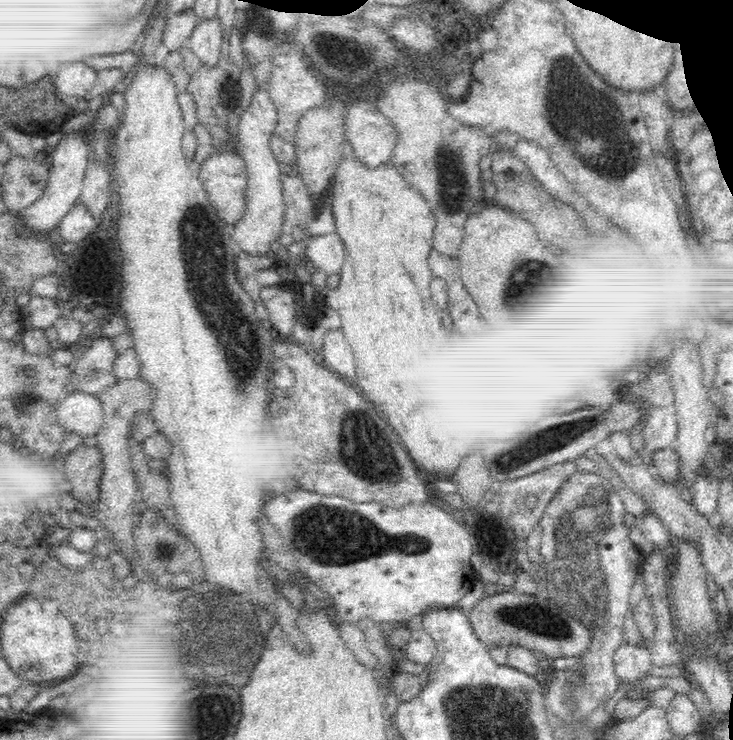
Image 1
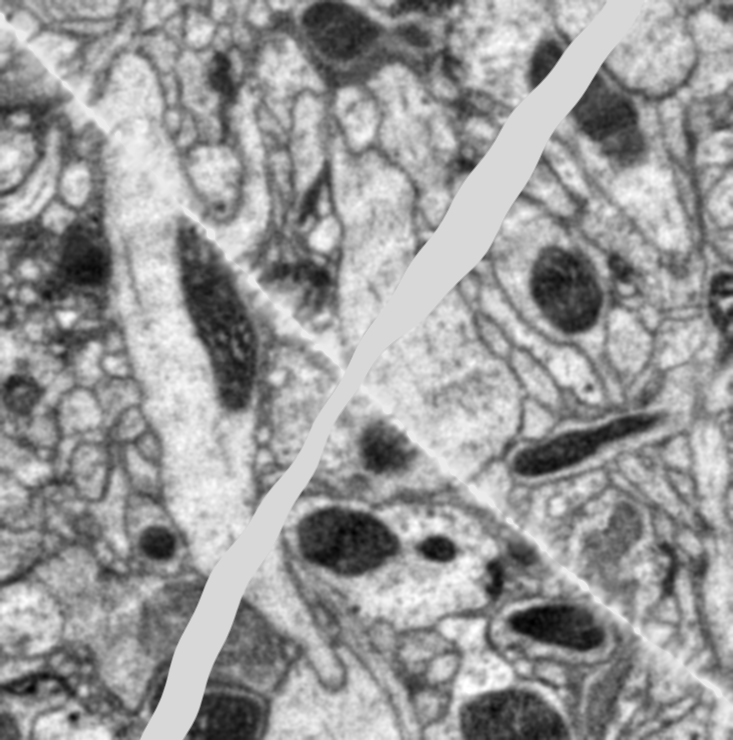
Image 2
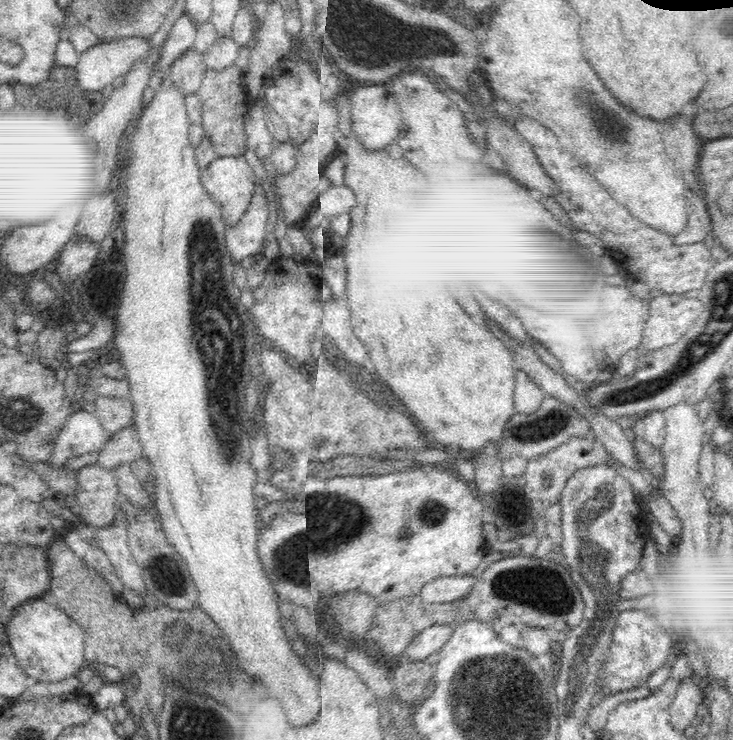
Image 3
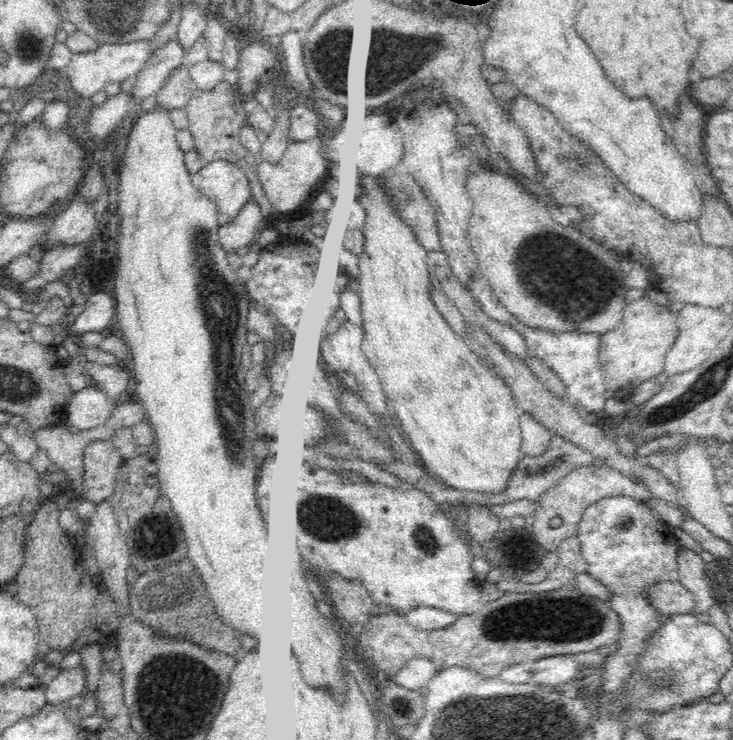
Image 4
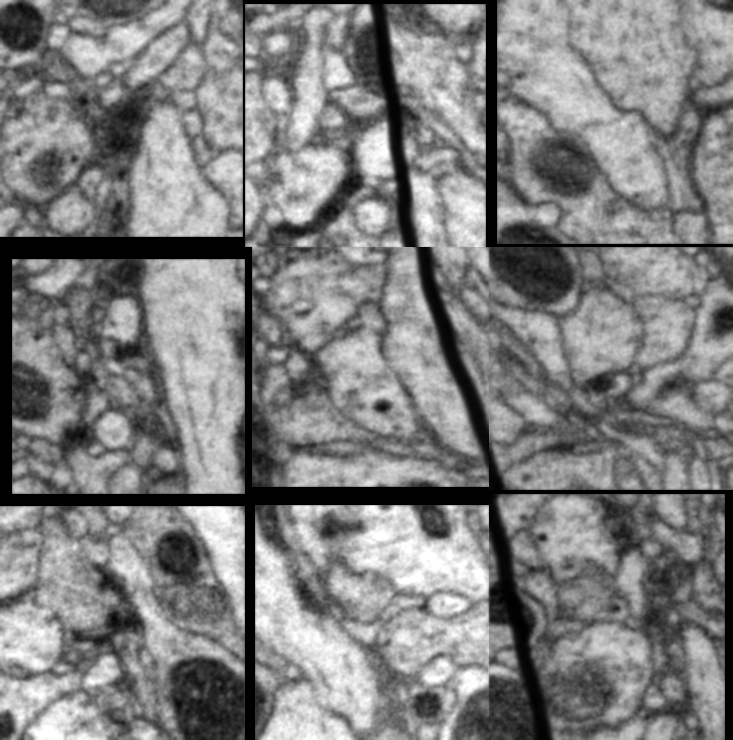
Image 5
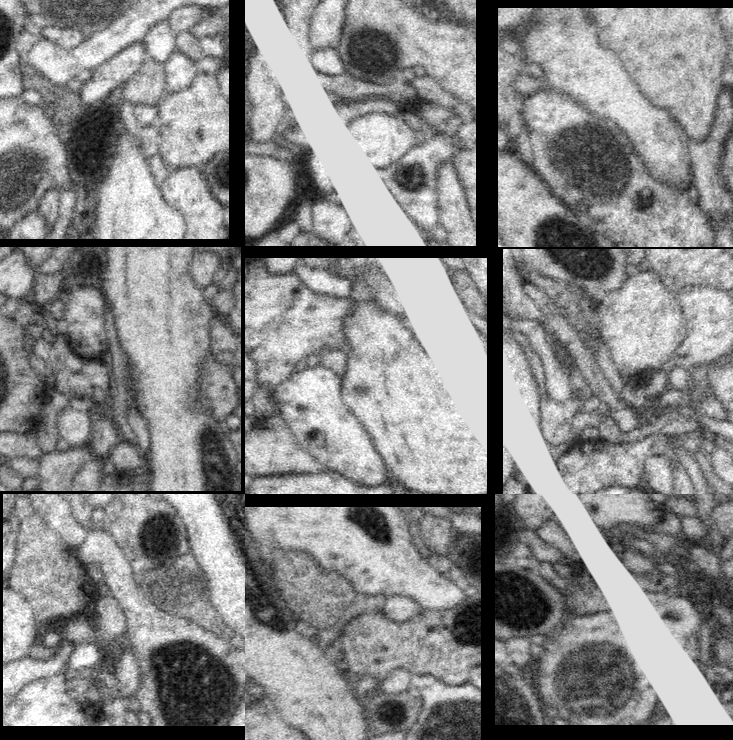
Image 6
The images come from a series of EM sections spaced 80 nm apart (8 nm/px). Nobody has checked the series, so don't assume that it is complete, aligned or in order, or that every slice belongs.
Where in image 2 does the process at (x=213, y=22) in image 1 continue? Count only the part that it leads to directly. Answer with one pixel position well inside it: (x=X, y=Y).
(x=200, y=29)

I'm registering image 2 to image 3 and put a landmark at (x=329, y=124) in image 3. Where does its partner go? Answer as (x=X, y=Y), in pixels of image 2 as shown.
(x=317, y=138)

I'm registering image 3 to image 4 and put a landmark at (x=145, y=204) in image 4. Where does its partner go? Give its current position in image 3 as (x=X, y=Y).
(x=152, y=209)

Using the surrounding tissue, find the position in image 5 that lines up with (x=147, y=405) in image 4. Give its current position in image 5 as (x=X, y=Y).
(x=170, y=430)

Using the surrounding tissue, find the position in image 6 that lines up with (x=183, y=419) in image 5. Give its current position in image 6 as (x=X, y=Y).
(x=144, y=417)

